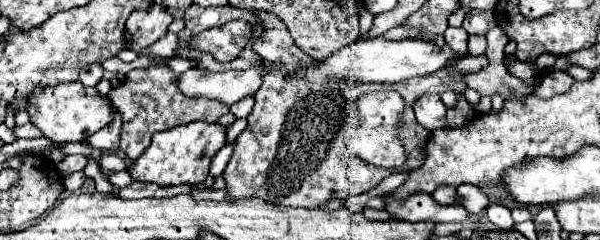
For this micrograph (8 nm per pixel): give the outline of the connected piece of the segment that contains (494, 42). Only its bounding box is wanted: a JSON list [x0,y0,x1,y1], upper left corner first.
[464,26,536,98]

